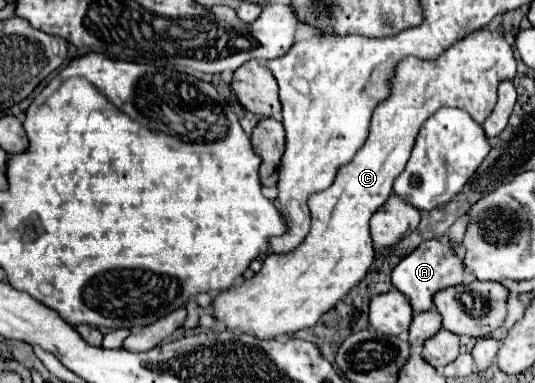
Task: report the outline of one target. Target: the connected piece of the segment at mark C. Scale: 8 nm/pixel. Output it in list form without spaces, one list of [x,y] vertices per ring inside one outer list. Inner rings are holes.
[[[480,30],[472,32],[468,40],[460,40],[460,44],[454,44],[440,56],[440,60],[428,64],[416,58],[404,58],[398,68],[396,76],[392,78],[392,94],[384,104],[380,104],[370,122],[370,136],[366,144],[356,152],[350,164],[340,168],[336,174],[336,180],[330,188],[322,192],[314,192],[308,198],[308,208],[312,214],[312,230],[306,236],[304,244],[296,252],[288,254],[268,254],[260,272],[254,274],[252,280],[244,280],[242,286],[230,288],[214,296],[212,300],[212,316],[222,322],[228,330],[242,330],[250,332],[260,340],[272,340],[282,334],[292,334],[302,328],[312,328],[322,314],[326,314],[330,308],[338,304],[340,298],[344,298],[354,286],[358,286],[368,268],[374,262],[374,248],[372,248],[372,238],[370,238],[370,228],[368,222],[372,214],[392,196],[392,184],[394,180],[402,174],[410,150],[414,146],[414,140],[420,132],[420,126],[440,108],[452,106],[452,108],[462,108],[468,114],[474,116],[478,124],[482,124],[494,104],[496,104],[496,88],[502,80],[512,80],[516,74],[516,60],[512,54],[512,46],[506,42],[502,32],[490,32],[490,30]]]

